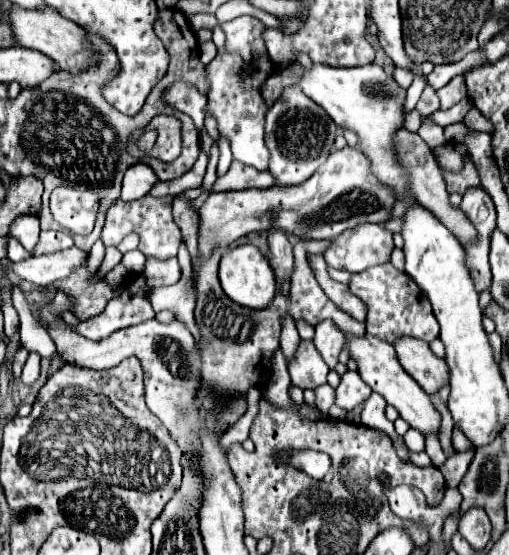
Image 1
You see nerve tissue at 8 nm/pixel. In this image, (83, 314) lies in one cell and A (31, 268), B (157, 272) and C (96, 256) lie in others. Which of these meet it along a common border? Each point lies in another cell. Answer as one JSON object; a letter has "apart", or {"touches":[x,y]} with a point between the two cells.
{"A":{"touches":[70,273]},"B":{"touches":[104,307]},"C":{"touches":[88,269]}}

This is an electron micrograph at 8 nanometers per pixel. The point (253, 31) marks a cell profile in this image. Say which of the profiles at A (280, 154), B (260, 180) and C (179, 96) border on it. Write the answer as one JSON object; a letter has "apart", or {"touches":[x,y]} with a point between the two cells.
{"A":{"touches":[265,142]},"B":{"touches":[250,165]},"C":{"touches":[204,105]}}

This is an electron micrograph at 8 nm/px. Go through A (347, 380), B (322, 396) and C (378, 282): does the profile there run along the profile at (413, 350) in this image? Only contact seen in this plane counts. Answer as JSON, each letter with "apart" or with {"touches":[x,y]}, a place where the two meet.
{"A":"apart","B":"apart","C":{"touches":[412,337]}}

